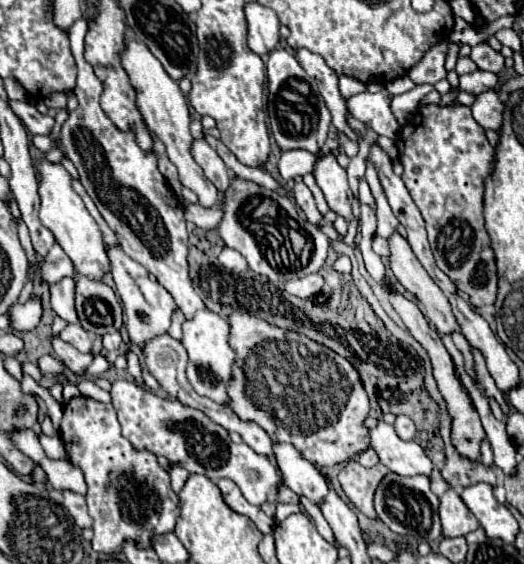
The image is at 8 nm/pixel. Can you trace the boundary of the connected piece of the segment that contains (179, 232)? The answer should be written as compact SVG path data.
M79 18L69 28L71 52L79 68L77 86L73 90L79 98L79 106L61 126L61 144L65 146L69 160L75 164L87 194L93 198L109 228L117 234L123 252L143 264L147 272L155 274L157 282L173 296L183 314L191 318L197 310L205 308L205 304L189 280L189 236L183 208L177 202L177 196L169 190L163 174L157 170L157 154L141 150L135 142L135 134L131 130L117 130L101 110L99 96L103 92L103 82L95 76L93 66L83 58L87 30L89 24L85 18Z

